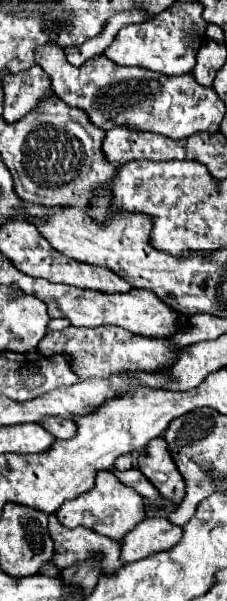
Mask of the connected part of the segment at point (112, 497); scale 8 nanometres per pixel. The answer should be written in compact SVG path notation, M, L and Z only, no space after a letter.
M101 471L95 477L95 487L89 493L81 493L75 499L65 501L65 505L61 505L61 509L57 511L57 517L69 529L83 525L101 535L121 541L125 533L133 529L133 525L139 525L145 519L145 501L135 489L121 485L121 481L117 481L117 477L113 475L113 471Z

